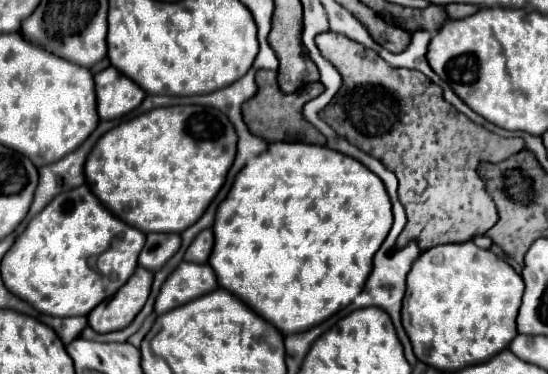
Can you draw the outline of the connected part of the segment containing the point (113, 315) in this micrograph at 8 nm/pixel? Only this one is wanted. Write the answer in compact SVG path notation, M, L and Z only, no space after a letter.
M138 267L130 281L120 287L120 291L104 305L102 303L88 315L88 325L98 333L120 331L132 323L132 319L144 307L152 287L152 273Z

